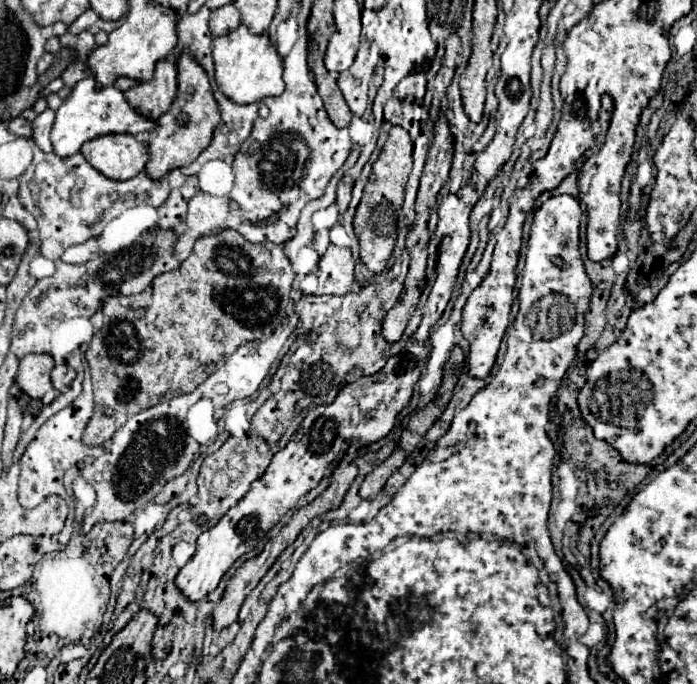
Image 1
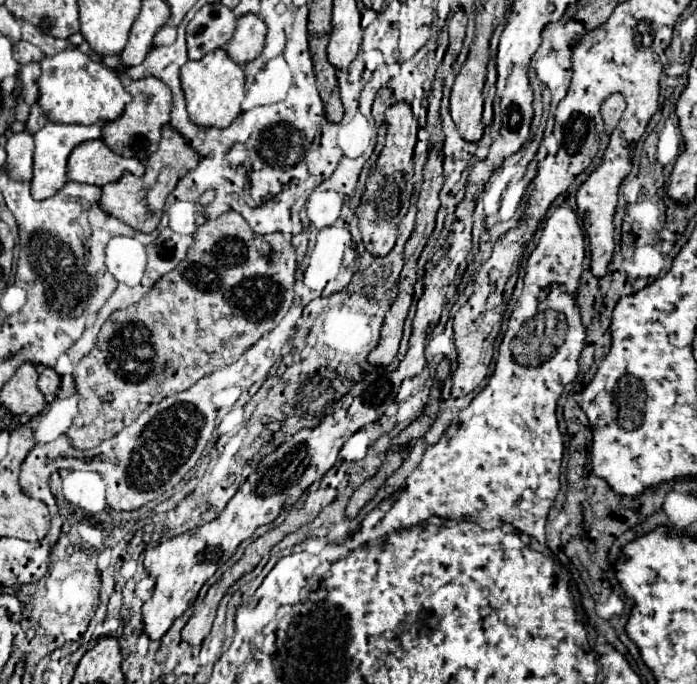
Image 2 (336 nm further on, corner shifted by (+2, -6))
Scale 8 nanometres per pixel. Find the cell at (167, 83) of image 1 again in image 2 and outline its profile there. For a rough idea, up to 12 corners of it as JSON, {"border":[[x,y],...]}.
{"border":[[157,77],[129,81],[133,101],[103,125],[117,155],[145,161],[169,121],[171,91]]}

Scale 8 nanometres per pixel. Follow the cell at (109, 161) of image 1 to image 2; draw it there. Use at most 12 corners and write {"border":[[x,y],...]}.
{"border":[[101,139],[77,145],[71,181],[99,187],[123,171],[141,177],[139,159],[109,151]]}

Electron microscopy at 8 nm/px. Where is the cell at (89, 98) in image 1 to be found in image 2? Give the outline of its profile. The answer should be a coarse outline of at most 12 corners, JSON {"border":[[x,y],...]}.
{"border":[[47,123],[35,137],[31,193],[47,199],[67,181],[67,157],[93,125]]}

